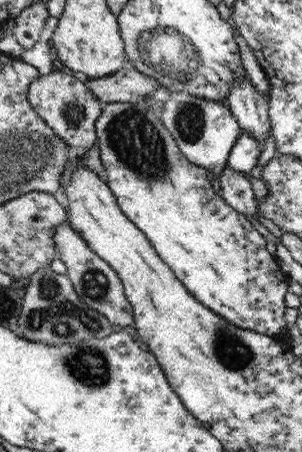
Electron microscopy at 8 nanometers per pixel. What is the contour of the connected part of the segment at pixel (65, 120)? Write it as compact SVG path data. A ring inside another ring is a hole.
M64 70L50 71L46 75L38 75L28 87L27 98L31 108L44 120L50 129L66 142L67 145L81 146L84 150L96 142L94 122L103 115L101 102L96 100L89 85Z

